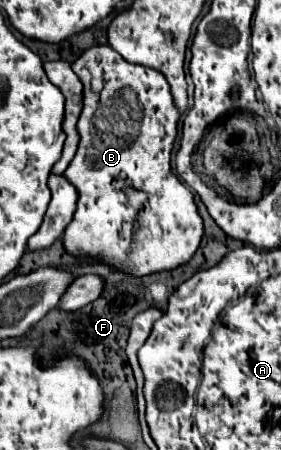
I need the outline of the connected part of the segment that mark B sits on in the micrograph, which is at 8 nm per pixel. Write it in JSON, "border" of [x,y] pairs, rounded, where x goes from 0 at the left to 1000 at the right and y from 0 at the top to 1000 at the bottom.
{"border":[[[331,102],[302,111],[260,138],[260,160],[302,191],[302,222],[274,271],[288,320],[231,382],[281,427],[267,480],[224,520],[238,560],[338,569],[345,578],[409,591],[459,582],[473,604],[495,609],[630,596],[708,551],[722,489],[680,422],[609,382],[609,333],[630,302],[637,249],[616,231],[616,209],[587,169],[530,147],[452,138],[395,102]]]}

